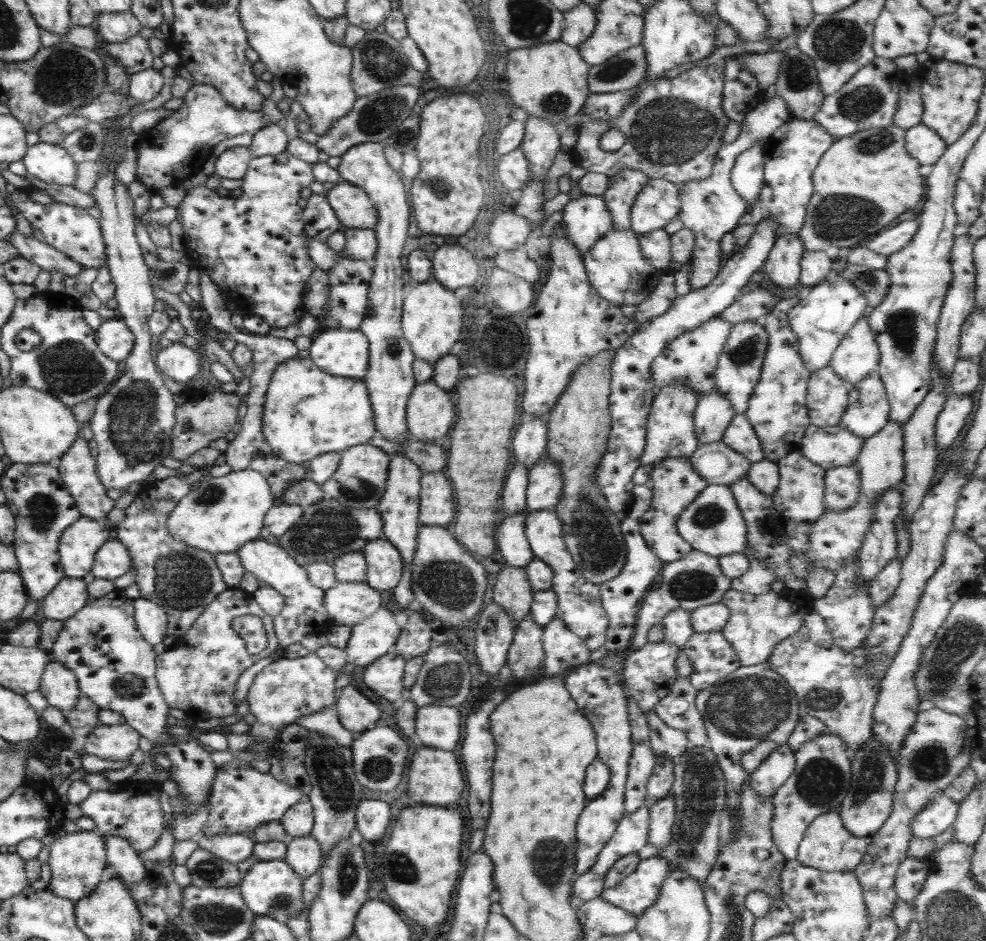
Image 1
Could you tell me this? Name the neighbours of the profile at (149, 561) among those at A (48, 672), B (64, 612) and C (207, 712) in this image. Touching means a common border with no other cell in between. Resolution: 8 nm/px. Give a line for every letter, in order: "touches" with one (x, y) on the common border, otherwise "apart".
A: apart
B: apart
C: touches (200, 612)

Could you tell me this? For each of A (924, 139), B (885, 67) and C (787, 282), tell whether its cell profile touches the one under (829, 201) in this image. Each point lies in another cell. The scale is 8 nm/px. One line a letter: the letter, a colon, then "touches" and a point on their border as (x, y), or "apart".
A: touches (907, 151)
B: touches (862, 129)
C: touches (800, 241)

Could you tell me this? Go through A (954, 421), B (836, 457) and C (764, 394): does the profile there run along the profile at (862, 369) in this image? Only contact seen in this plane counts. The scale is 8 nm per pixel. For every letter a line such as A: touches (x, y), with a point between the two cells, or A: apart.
A: apart
B: apart
C: apart

